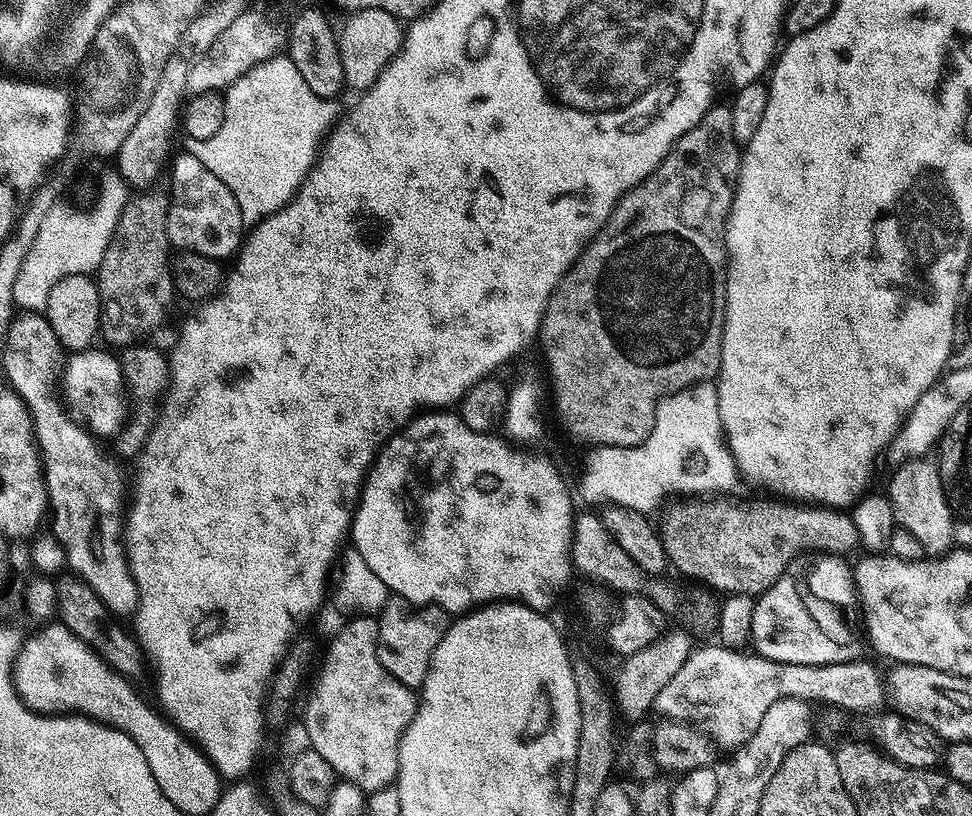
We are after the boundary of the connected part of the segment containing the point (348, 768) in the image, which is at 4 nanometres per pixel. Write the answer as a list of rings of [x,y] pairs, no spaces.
[[[368,628],[350,636],[348,650],[352,650],[354,662],[362,658],[364,664],[348,664],[348,672],[344,672],[344,676],[338,676],[336,672],[330,672],[332,676],[325,676],[320,672],[316,694],[311,698],[304,714],[304,728],[308,731],[309,742],[312,743],[309,744],[311,751],[322,754],[322,758],[330,762],[341,781],[352,783],[365,794],[391,788],[397,783],[400,774],[400,744],[404,741],[404,733],[411,726],[418,707],[417,693],[398,682],[398,678],[391,676],[382,666],[378,641],[372,634],[374,628]]]

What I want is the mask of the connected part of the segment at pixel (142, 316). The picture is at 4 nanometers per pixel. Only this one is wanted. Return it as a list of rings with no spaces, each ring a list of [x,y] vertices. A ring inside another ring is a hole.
[[[144,190],[129,199],[118,218],[110,244],[102,256],[102,262],[94,273],[94,281],[100,292],[100,326],[99,339],[105,340],[116,350],[123,350],[147,341],[151,332],[156,332],[168,316],[168,307],[174,297],[172,283],[172,264],[168,260],[170,245],[166,234],[166,214],[168,213],[168,196],[157,190]]]

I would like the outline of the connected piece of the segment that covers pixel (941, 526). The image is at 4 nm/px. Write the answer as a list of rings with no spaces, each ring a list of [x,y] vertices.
[[[928,462],[903,463],[906,465],[893,474],[886,496],[892,503],[895,523],[912,535],[921,544],[925,553],[944,554],[954,544],[954,513],[948,505],[948,499],[944,497],[939,467],[935,463],[924,463]]]

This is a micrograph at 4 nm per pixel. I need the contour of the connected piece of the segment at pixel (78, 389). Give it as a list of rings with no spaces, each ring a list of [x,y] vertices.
[[[92,346],[87,351],[73,352],[67,357],[62,392],[67,403],[79,413],[83,423],[97,437],[119,437],[130,419],[130,413],[128,413],[130,396],[126,391],[119,359],[111,351],[99,352],[97,348]]]

